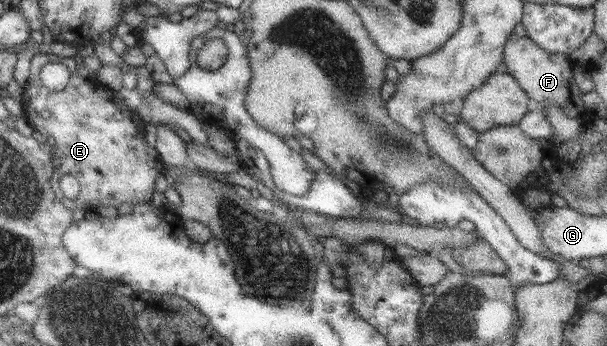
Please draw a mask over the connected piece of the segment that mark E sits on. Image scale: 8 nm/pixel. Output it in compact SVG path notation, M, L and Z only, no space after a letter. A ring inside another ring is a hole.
M35 53L30 59L30 74L22 87L22 102L24 104L24 116L32 129L38 131L44 137L51 137L54 141L54 155L59 159L59 167L54 168L50 177L50 187L55 197L73 211L75 208L98 209L99 206L112 205L117 208L121 203L150 203L154 191L155 179L164 173L164 166L160 161L157 150L147 143L144 137L144 125L142 119L135 110L125 107L111 89L91 77L77 75L77 65L73 57L61 57L50 53ZM45 63L62 63L71 71L71 77L67 85L61 91L49 91L43 87L39 79L41 66ZM62 175L72 175L76 178L79 191L75 200L69 200L59 190L59 178Z

